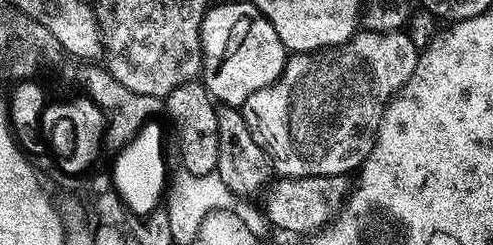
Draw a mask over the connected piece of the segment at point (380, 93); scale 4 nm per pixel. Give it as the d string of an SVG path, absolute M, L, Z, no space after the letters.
M370 29L358 31L353 36L347 38L341 45L330 45L324 49L312 49L309 53L289 53L285 59L285 66L275 79L267 87L255 91L255 95L247 95L247 99L239 106L243 119L259 147L269 156L272 168L283 177L339 177L352 174L361 168L371 147L377 138L379 123L383 119L383 111L389 105L389 100L401 89L407 79L411 79L411 71L415 71L417 66L418 50L415 43L411 43L408 32L398 31L395 33L376 33Z

